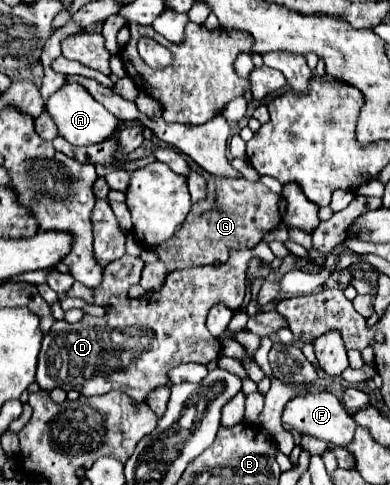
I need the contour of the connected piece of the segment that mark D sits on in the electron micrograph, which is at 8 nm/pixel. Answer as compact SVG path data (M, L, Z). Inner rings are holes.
M259 243L253 249L233 249L229 251L229 259L227 263L223 263L221 267L211 267L211 265L203 265L203 267L187 267L187 269L177 269L173 273L167 275L163 287L159 291L148 292L139 299L129 299L127 297L127 289L135 283L139 283L141 277L141 269L143 269L143 261L139 257L131 257L125 255L117 261L111 261L105 267L105 277L103 283L97 289L85 289L85 285L75 283L73 289L69 289L71 297L81 297L85 301L95 301L95 305L113 305L113 309L109 313L105 313L103 319L83 319L79 323L55 323L53 329L43 337L43 347L39 353L39 363L37 363L37 383L41 389L53 389L53 387L63 387L67 389L75 389L81 395L105 395L111 389L113 391L121 391L125 395L129 395L135 403L143 403L145 397L157 389L167 385L167 371L173 369L173 365L179 363L203 363L207 365L209 361L213 361L215 357L219 357L221 353L221 343L219 339L215 339L209 331L207 331L207 313L213 305L217 303L227 303L229 307L239 307L243 303L245 297L245 273L249 267L249 261L253 257L261 257L267 263L271 263L275 259L273 251L269 249L269 245ZM109 329L111 333L111 341L115 347L115 353L121 357L121 361L109 361Z

